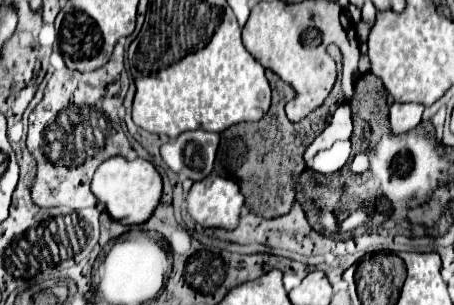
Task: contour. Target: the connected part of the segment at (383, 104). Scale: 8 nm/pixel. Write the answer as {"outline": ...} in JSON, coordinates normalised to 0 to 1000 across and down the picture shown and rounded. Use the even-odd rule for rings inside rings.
{"outline":[[[804,243],[782,275],[782,315],[769,328],[773,380],[778,380],[778,446],[773,472],[782,498],[800,498],[804,485],[822,485],[822,472],[857,439],[852,426],[852,348],[861,348],[861,321],[852,302],[844,302],[844,282],[835,275],[835,256],[822,256],[822,243]],[[800,407],[813,407],[817,420],[817,459],[804,466],[800,452]]]}

